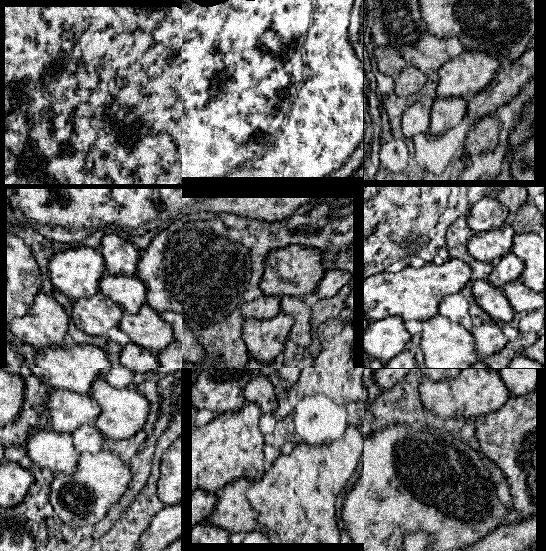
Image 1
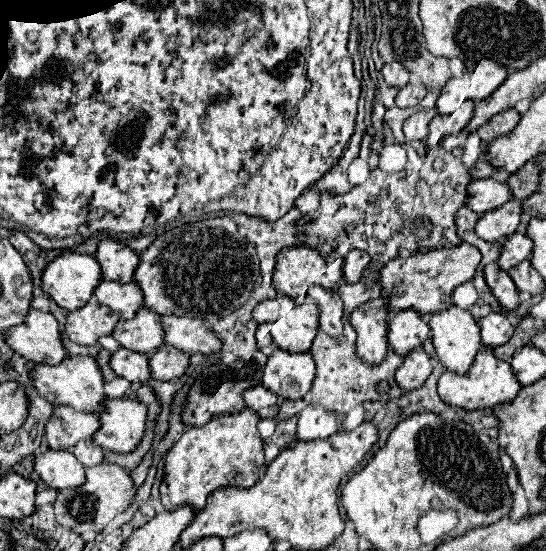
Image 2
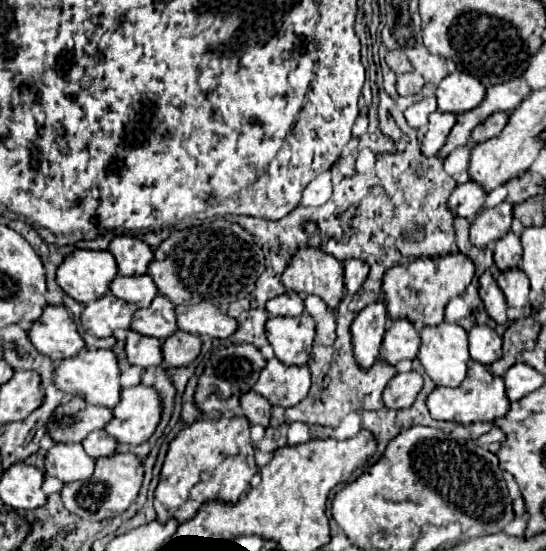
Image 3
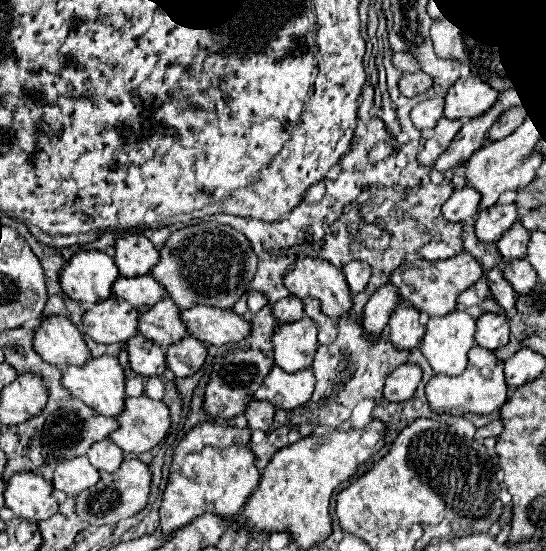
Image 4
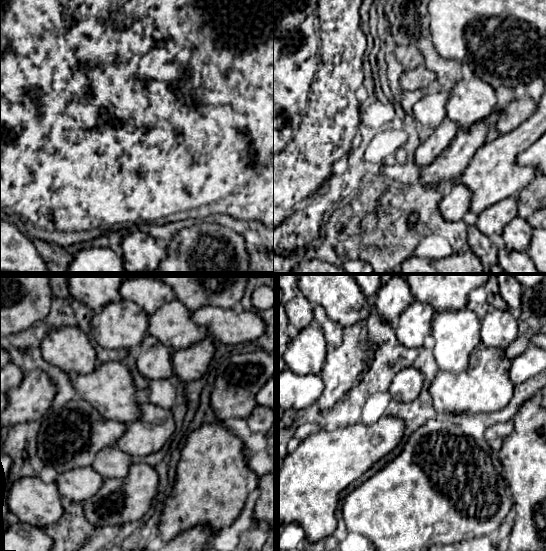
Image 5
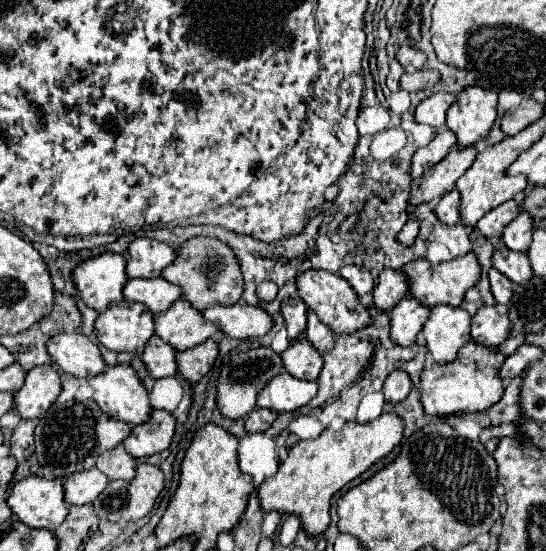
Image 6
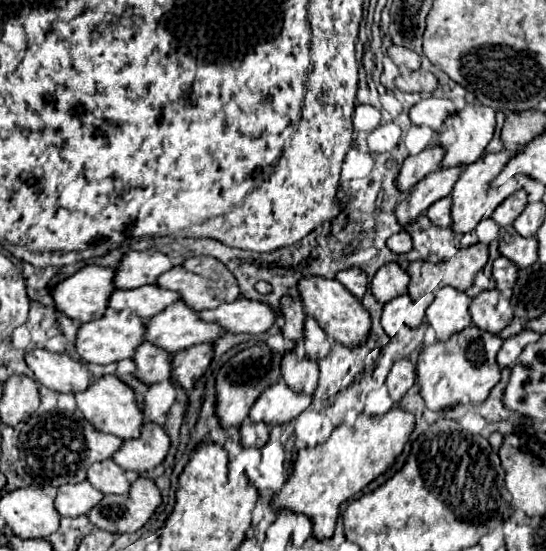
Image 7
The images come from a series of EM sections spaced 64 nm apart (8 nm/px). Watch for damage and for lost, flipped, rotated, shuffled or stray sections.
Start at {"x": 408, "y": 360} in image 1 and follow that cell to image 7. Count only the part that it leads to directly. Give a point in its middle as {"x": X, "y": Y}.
{"x": 399, "y": 382}

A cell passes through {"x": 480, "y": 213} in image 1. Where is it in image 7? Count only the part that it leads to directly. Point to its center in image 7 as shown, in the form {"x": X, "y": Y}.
{"x": 439, "y": 214}

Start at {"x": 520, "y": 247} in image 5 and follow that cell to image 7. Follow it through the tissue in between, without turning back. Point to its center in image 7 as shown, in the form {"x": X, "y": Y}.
{"x": 532, "y": 219}

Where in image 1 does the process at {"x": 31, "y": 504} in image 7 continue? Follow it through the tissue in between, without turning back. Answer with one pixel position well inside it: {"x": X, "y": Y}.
{"x": 8, "y": 485}

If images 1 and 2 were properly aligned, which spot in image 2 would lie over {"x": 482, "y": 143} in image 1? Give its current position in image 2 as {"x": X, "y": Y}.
{"x": 496, "y": 136}

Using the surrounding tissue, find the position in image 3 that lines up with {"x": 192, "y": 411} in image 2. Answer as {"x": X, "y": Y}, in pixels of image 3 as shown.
{"x": 198, "y": 396}

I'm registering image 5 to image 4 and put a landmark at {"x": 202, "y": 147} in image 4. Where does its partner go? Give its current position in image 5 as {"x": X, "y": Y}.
{"x": 202, "y": 142}

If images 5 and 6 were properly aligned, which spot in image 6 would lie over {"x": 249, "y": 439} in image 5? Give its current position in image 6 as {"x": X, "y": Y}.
{"x": 248, "y": 437}

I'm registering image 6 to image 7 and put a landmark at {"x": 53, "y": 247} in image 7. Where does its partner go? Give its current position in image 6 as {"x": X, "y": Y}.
{"x": 73, "y": 233}

